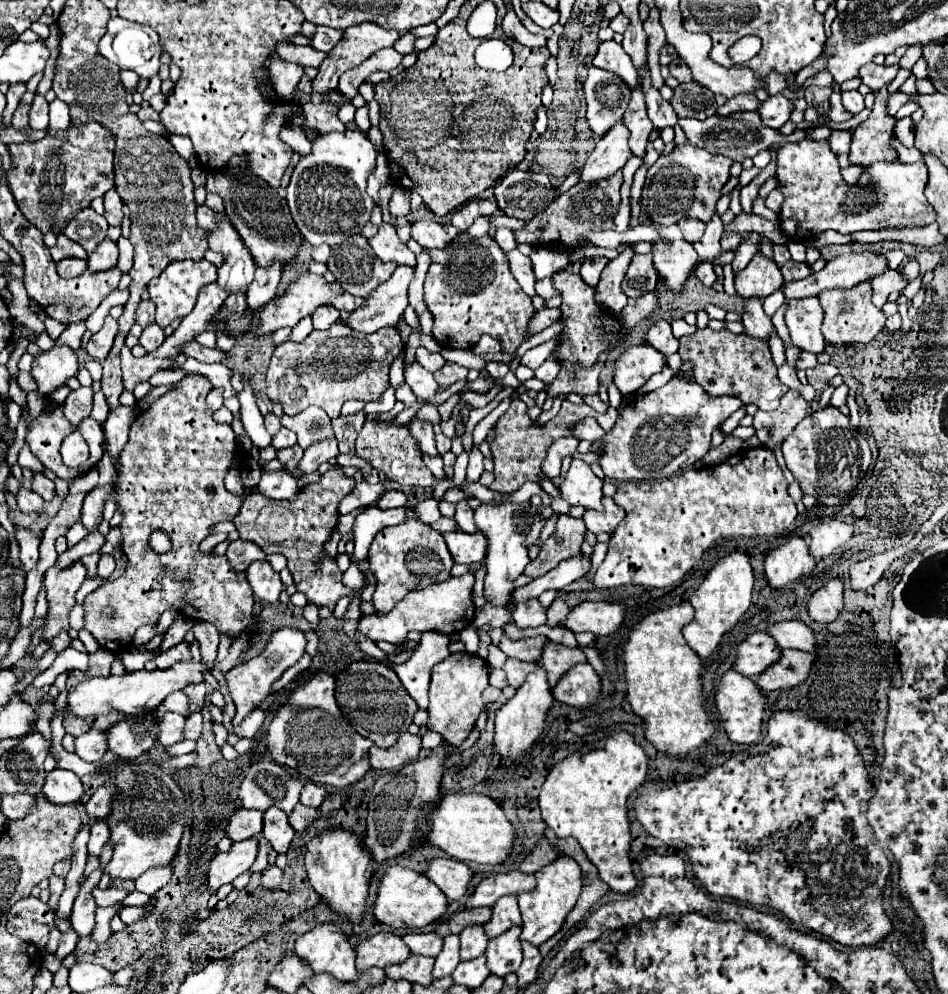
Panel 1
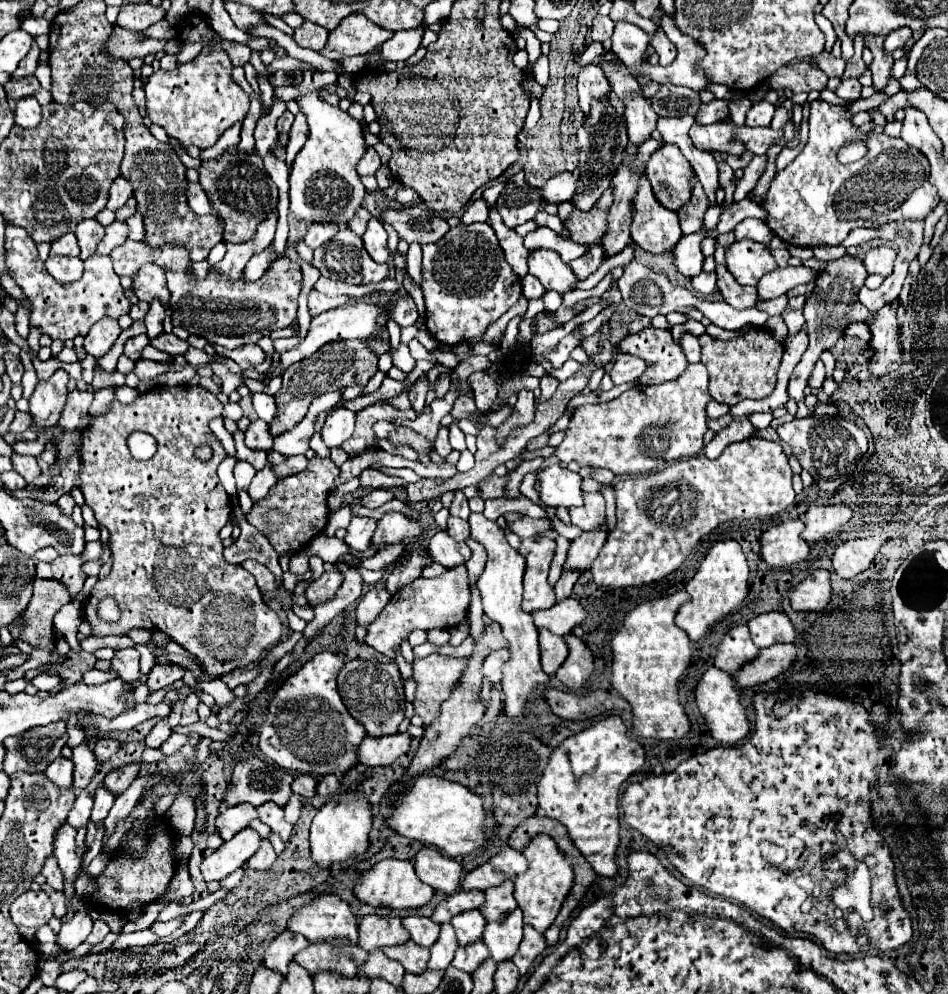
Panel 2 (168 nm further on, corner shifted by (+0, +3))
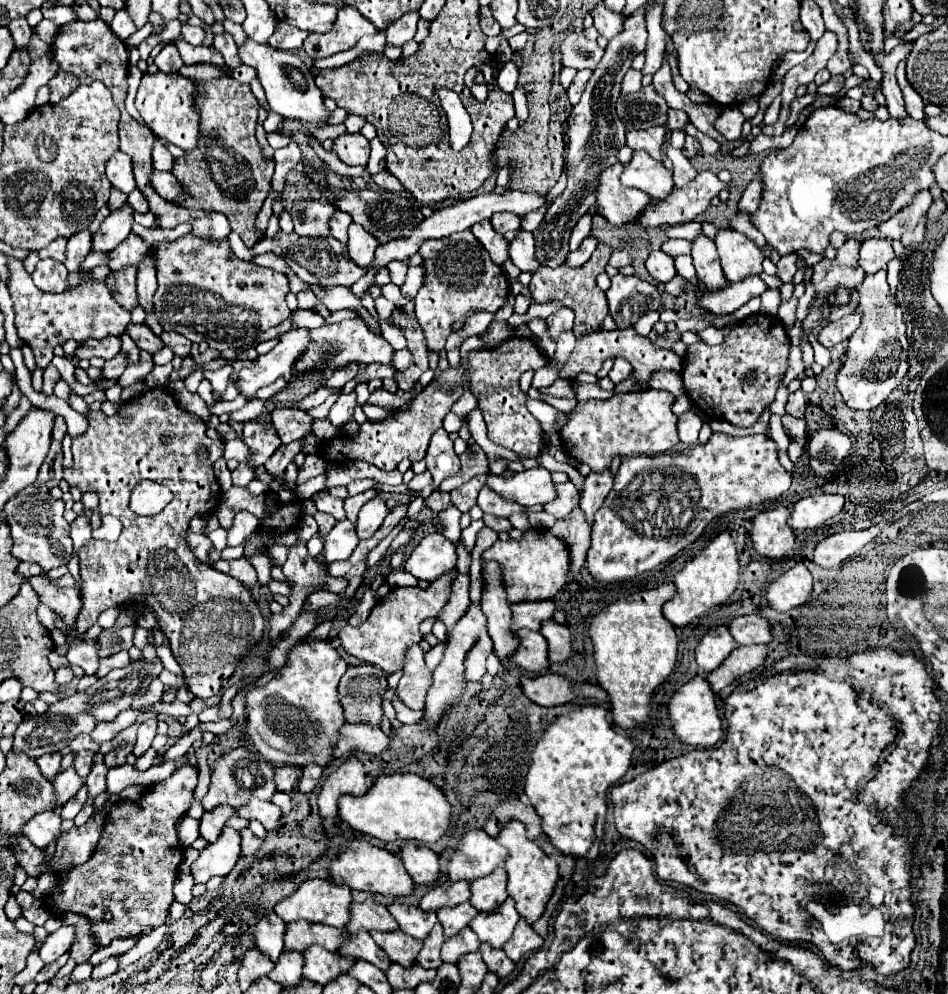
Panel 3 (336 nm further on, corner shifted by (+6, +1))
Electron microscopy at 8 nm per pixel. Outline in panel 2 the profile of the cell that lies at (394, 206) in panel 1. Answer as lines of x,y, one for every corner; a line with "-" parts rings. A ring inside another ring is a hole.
399,184
396,201
402,206
409,206
417,199
417,194
412,188
405,188

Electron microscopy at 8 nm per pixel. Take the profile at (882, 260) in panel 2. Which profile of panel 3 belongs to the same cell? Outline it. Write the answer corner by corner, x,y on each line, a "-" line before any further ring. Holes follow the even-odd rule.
869,238
861,244
859,266
865,270
865,274
873,274
875,270
885,270
891,258
895,258
895,254
891,242
885,238

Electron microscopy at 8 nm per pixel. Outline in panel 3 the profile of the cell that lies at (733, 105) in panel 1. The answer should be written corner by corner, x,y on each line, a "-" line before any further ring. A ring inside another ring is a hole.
669,110
667,112
667,122
665,122
667,128
671,128
671,130
683,130
687,122
689,122
689,118
687,118
685,112
681,112
681,110

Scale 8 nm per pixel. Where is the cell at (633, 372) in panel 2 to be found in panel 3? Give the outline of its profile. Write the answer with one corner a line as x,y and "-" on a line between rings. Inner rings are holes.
617,358
615,360
615,364
613,364
613,368
611,368
611,372
609,372
609,378
615,382
615,384
619,384
621,380
625,380
629,374
631,374
631,364
625,360
625,358

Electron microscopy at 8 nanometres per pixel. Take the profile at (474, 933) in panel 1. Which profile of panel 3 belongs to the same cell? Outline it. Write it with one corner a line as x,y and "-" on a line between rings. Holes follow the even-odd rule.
463,902
459,906
445,906
445,908
437,910
437,918
443,924
447,938
459,934
475,914
477,914
477,910
469,902

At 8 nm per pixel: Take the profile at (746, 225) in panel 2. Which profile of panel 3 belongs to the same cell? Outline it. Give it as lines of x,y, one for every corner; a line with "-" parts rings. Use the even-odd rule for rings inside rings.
755,176
749,186
745,188
741,200
739,200
739,210
741,212
749,212
753,214
757,208
759,208
759,202
761,202
761,192
763,192
763,182
761,182
761,176

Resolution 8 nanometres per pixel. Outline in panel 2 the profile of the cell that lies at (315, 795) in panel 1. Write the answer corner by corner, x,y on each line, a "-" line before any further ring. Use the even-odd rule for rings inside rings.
305,774
297,776
293,780
293,784
291,784
291,790
295,794
299,794
301,798
313,798
315,796
315,788
317,788
317,780
313,776
305,776

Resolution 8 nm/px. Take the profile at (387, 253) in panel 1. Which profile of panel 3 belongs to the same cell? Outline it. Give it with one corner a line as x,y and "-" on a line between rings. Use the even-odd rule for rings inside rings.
351,224
349,230
349,240
347,240
347,258
351,262
355,262
357,266
367,266
367,262
371,262
375,246
379,244
375,240
375,236
371,236
367,230
363,230
359,224

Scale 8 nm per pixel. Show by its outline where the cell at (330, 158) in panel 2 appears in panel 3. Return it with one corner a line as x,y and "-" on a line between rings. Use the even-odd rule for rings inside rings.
247,38
239,46
239,58
243,64
255,68
257,78
267,94
267,102
273,112
277,112
285,118
309,120
315,126
327,126
331,112
327,112
327,108
323,104
323,94
315,86
309,66
305,66
305,62
299,56
295,56
295,52
287,54
283,50
275,50
267,44
259,44
259,42
253,42
251,38

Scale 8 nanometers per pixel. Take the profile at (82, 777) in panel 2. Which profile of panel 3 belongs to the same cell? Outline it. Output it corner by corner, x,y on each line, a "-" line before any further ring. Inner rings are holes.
67,768
67,770
59,772
59,774
53,778
51,784
53,784
53,788
55,788
55,796
57,796
55,806
61,808
69,798
73,798
73,796
77,794
77,790
79,790
81,784
83,784
83,780
79,780
79,778
75,776
73,768

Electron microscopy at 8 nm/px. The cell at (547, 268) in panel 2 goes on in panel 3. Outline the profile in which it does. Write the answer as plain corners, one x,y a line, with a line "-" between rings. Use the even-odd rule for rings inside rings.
519,230
519,234
509,242
509,256
513,264
521,272
535,272
539,268
539,262
535,262
535,240
531,232

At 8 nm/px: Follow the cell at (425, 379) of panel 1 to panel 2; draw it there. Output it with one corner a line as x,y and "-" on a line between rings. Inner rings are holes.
399,344
399,350
393,352
393,364
395,364
399,370
403,370
405,374
409,374
409,372
415,368
415,358
411,356
407,344

